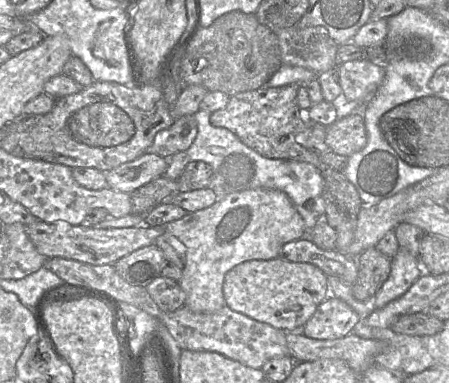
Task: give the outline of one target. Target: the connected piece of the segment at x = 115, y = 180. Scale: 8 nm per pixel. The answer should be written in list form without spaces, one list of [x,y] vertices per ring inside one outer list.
[[[147,151],[130,162],[103,171],[108,188],[130,194],[163,175],[168,167],[168,159]]]

